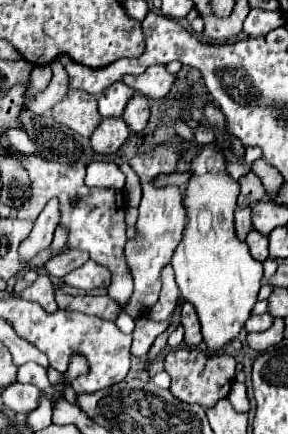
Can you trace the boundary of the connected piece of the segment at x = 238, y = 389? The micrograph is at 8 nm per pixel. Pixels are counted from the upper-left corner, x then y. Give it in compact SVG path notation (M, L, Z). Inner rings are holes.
M236 381L236 383L232 385L232 389L230 389L228 401L232 403L232 407L234 407L236 411L244 411L244 413L246 413L246 411L250 409L250 403L248 403L248 397L246 397L246 385L240 383L240 381Z

